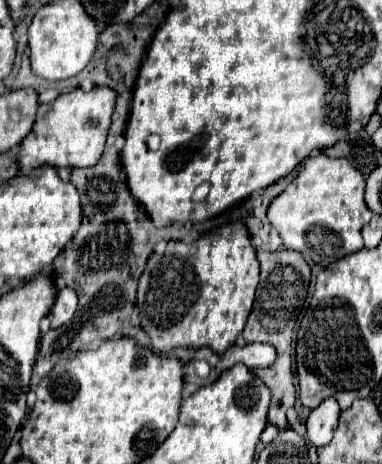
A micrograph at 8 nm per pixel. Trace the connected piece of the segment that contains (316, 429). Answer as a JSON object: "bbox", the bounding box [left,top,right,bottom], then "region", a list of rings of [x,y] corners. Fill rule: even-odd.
{"bbox":[307,397,339,447],"region":[[[329,397],[319,407],[315,407],[307,417],[307,435],[315,447],[325,447],[333,439],[333,431],[339,421],[339,403]]]}

